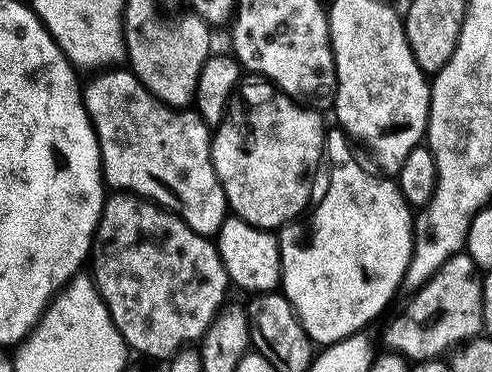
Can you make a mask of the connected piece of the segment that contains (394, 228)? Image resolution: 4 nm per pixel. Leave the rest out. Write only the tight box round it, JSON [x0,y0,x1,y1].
[276,128,415,344]

